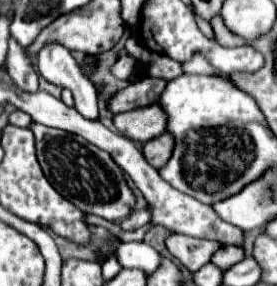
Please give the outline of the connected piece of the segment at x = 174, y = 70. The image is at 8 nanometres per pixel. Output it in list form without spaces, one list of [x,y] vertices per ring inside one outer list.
[[[129,38],[125,42],[125,50],[137,60],[141,62],[143,70],[147,76],[155,76],[155,78],[163,78],[163,80],[173,80],[177,76],[181,76],[181,64],[167,58],[167,56],[161,56],[161,54],[155,54],[151,50],[147,50],[145,46],[139,44],[137,38]]]

